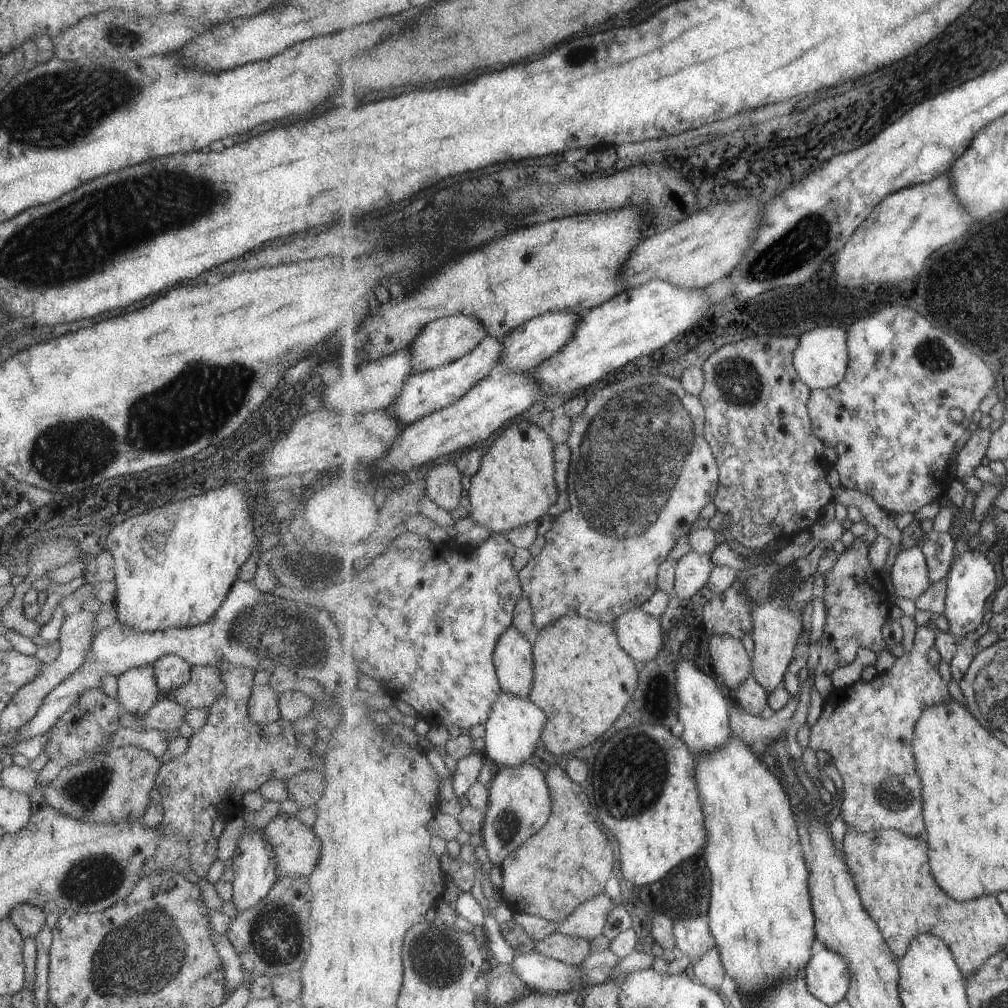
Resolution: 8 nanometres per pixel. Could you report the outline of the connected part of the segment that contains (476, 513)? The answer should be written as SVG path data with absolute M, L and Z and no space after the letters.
M520 421L504 430L483 457L479 472L471 477L469 510L475 524L485 527L491 535L507 535L515 527L548 514L560 498L555 446L548 429L531 421Z

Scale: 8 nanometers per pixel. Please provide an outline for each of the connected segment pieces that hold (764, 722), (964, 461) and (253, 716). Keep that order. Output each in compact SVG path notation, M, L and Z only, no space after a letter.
M791 699L783 709L774 711L772 715L755 715L745 713L741 704L730 704L730 723L732 732L737 737L743 738L745 742L753 747L757 754L762 755L765 745L773 741L781 740L787 734L793 712L797 710L799 700Z
M989 427L977 428L971 434L963 448L958 452L956 460L957 474L955 479L960 480L963 476L975 474L975 470L979 468L979 465L983 462L983 458L986 456L992 434Z
M266 683L253 686L247 705L248 717L258 725L266 725L280 718L278 694Z

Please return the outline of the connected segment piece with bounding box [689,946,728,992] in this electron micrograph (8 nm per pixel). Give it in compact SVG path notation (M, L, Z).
M713 946L713 948L703 956L697 958L697 960L690 965L689 973L696 981L719 992L721 984L723 984L723 980L725 980L725 976L728 974L719 949L716 946Z

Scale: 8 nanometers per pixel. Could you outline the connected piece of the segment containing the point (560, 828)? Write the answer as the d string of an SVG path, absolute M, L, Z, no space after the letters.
M557 764L549 768L546 777L553 806L551 820L541 828L541 832L526 840L502 862L501 891L510 913L534 914L547 921L564 923L579 905L598 894L605 893L605 886L609 878L613 877L615 854L613 854L613 844L597 824L597 818L591 814L593 812L591 800L583 790L583 786L579 786L567 771Z

